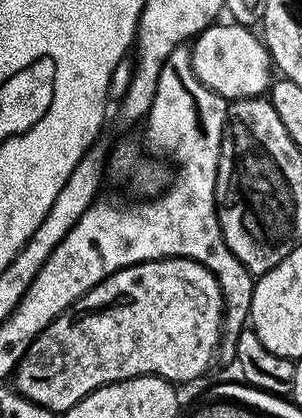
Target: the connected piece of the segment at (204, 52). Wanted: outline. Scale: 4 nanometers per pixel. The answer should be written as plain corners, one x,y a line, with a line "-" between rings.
213,23
191,42
192,70
197,79
207,89
212,89
219,97
258,97
269,92
274,80
274,66
263,40
256,37
247,25

